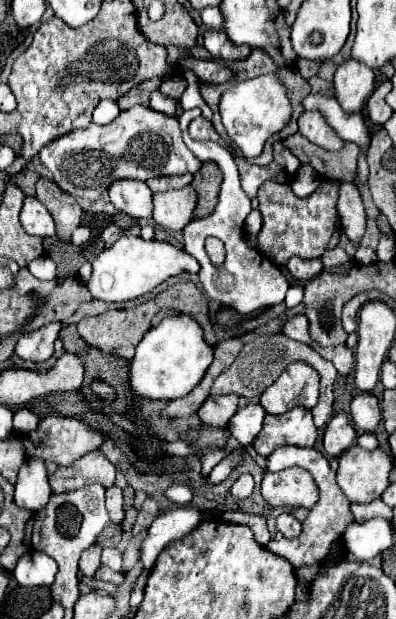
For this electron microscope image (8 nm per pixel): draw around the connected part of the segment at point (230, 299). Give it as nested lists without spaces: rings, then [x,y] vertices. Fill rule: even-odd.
[[[200,108],[186,110],[182,116],[178,116],[184,144],[192,150],[192,154],[200,162],[216,162],[216,166],[222,172],[222,188],[220,188],[216,210],[210,216],[206,216],[206,218],[190,222],[182,230],[184,232],[184,250],[188,254],[192,254],[198,260],[198,264],[200,264],[200,274],[198,276],[200,276],[200,284],[202,284],[204,294],[208,298],[212,298],[212,300],[216,300],[216,302],[220,302],[220,304],[236,310],[242,316],[252,314],[252,312],[262,310],[262,308],[278,306],[282,302],[286,302],[288,308],[298,306],[300,300],[302,300],[302,296],[304,296],[304,290],[300,286],[292,286],[290,288],[288,280],[284,278],[284,274],[280,272],[280,268],[276,264],[272,264],[268,258],[264,258],[256,248],[250,248],[246,244],[244,220],[250,214],[250,198],[244,194],[244,190],[240,186],[240,176],[238,176],[238,168],[236,168],[236,162],[234,162],[232,154],[226,148],[222,148],[220,144],[216,144],[216,142],[194,142],[188,136],[188,124],[194,118],[198,118],[198,116],[202,116]],[[208,236],[214,236],[214,238],[222,240],[224,246],[226,246],[226,262],[224,262],[222,268],[212,266],[210,260],[208,260],[208,256],[206,256],[206,252],[204,252],[204,240]],[[284,294],[286,294],[286,300],[284,300]]]

